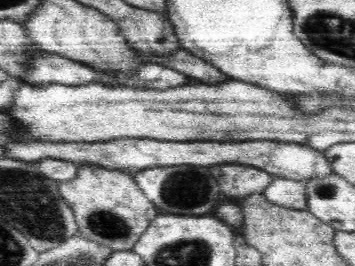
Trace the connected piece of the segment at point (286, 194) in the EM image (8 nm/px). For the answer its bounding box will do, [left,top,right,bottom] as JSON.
[261,176,306,210]

